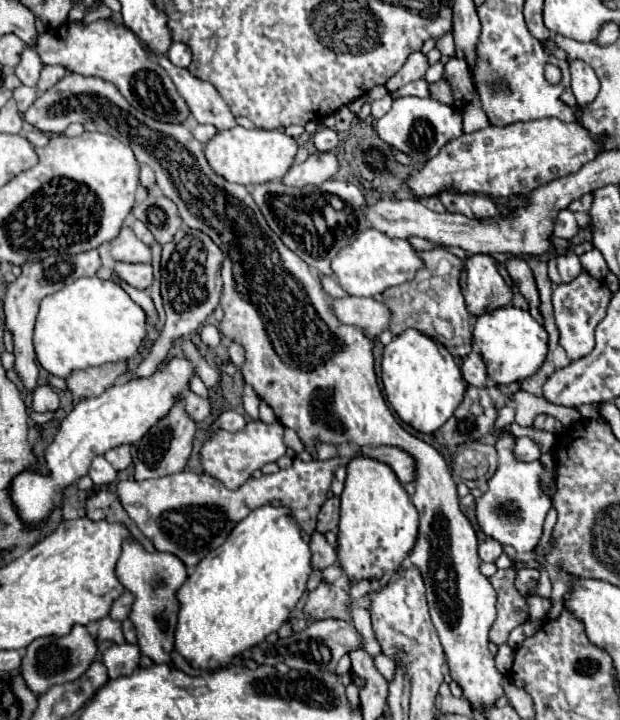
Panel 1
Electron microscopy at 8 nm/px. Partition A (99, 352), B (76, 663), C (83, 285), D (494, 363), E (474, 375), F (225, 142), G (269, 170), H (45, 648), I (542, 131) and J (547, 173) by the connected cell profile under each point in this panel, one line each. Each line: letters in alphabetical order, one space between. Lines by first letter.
A C
B H
D
E
F G
I J

